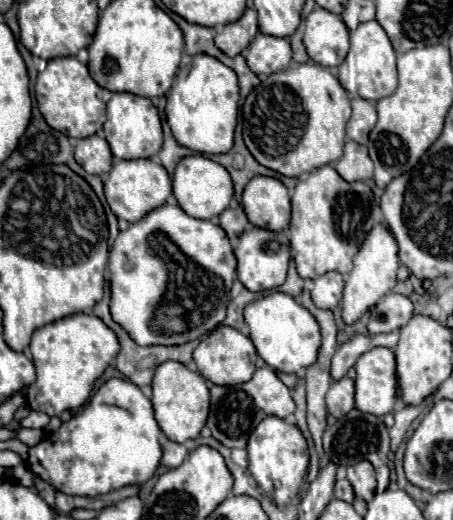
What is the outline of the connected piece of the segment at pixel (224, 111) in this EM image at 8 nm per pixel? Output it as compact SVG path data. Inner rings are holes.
M196 55L188 69L182 69L170 89L166 121L174 139L196 153L214 155L230 151L238 117L238 79L236 73L210 55Z

